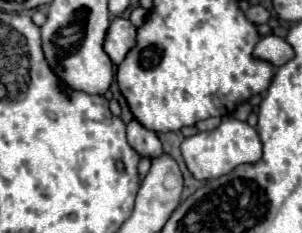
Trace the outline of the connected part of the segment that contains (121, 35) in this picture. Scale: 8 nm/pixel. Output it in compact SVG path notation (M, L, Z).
M120 16L114 18L110 22L110 28L104 40L104 50L112 58L112 62L120 64L134 42L136 42L136 26L132 26L132 22L126 18L120 18Z

